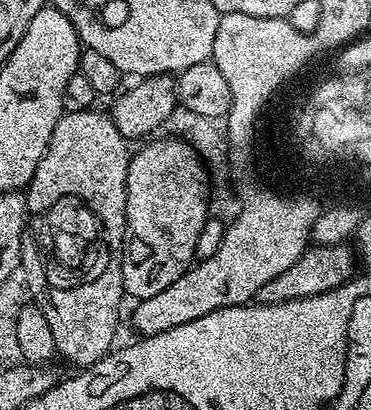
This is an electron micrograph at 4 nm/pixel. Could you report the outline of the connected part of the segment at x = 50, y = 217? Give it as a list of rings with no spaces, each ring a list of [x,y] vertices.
[[[27,187],[24,195],[30,217],[28,234],[22,237],[22,258],[28,258],[30,252],[36,256],[40,264],[40,282],[46,290],[82,290],[110,270],[108,266],[112,258],[123,258],[124,252],[112,252],[114,244],[108,240],[108,228],[92,206],[92,198],[66,192],[58,194],[58,198],[54,198],[48,206],[32,210],[32,189]]]

